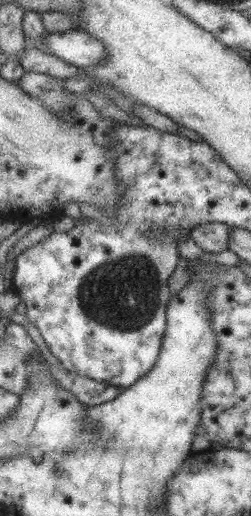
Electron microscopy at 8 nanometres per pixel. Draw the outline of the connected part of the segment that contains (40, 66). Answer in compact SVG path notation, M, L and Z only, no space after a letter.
M25 47L20 54L20 65L25 72L40 72L40 74L48 74L54 78L66 79L76 78L80 74L82 68L68 64L52 55L52 53L43 53L32 47Z

